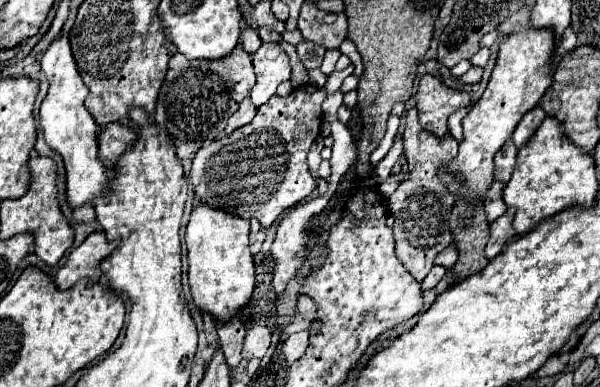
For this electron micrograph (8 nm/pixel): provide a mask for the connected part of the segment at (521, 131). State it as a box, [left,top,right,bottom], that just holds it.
[513,106,547,148]

